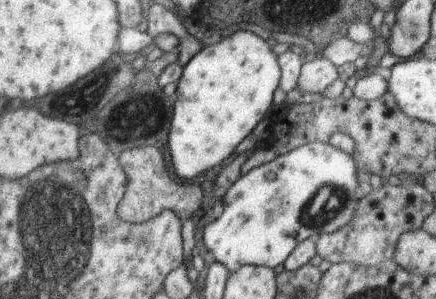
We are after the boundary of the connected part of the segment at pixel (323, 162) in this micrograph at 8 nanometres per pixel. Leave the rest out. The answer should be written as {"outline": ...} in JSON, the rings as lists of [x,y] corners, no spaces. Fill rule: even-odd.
{"outline":[[[316,140],[239,175],[222,198],[223,213],[205,228],[203,244],[213,252],[217,261],[225,265],[229,274],[243,265],[263,265],[274,269],[284,264],[299,243],[335,233],[353,222],[360,204],[360,200],[355,198],[355,190],[359,187],[355,163],[355,158],[345,151]]]}

